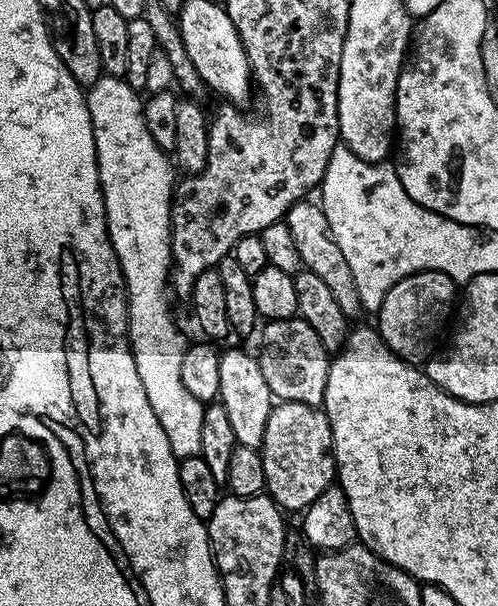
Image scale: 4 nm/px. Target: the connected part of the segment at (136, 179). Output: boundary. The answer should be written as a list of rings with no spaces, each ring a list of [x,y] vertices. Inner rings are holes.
[[[104,75],[95,85],[89,86],[85,99],[96,143],[98,174],[102,184],[102,198],[106,204],[106,226],[122,268],[122,277],[126,280],[128,336],[130,348],[133,349],[136,359],[136,371],[140,371],[140,383],[144,383],[148,403],[152,403],[152,411],[156,411],[156,419],[160,419],[160,427],[164,427],[164,435],[168,435],[168,443],[175,457],[197,457],[202,452],[202,428],[206,405],[200,399],[196,399],[196,395],[192,395],[188,387],[184,387],[181,364],[184,363],[188,340],[186,341],[185,335],[178,330],[178,325],[170,314],[172,297],[168,292],[168,286],[172,281],[170,207],[176,188],[176,169],[167,150],[161,149],[156,139],[148,135],[142,110],[144,101],[139,90],[133,89],[121,77]]]

